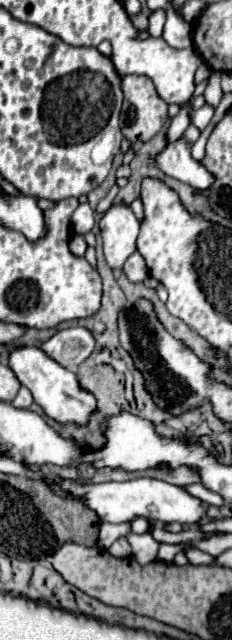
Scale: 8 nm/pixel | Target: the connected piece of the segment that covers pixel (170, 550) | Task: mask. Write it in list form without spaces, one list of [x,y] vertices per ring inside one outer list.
[[[162,543],[162,545],[160,545],[160,551],[158,551],[158,559],[164,561],[164,563],[170,563],[172,557],[174,557],[180,549],[182,549],[182,545],[166,545],[166,543]]]

